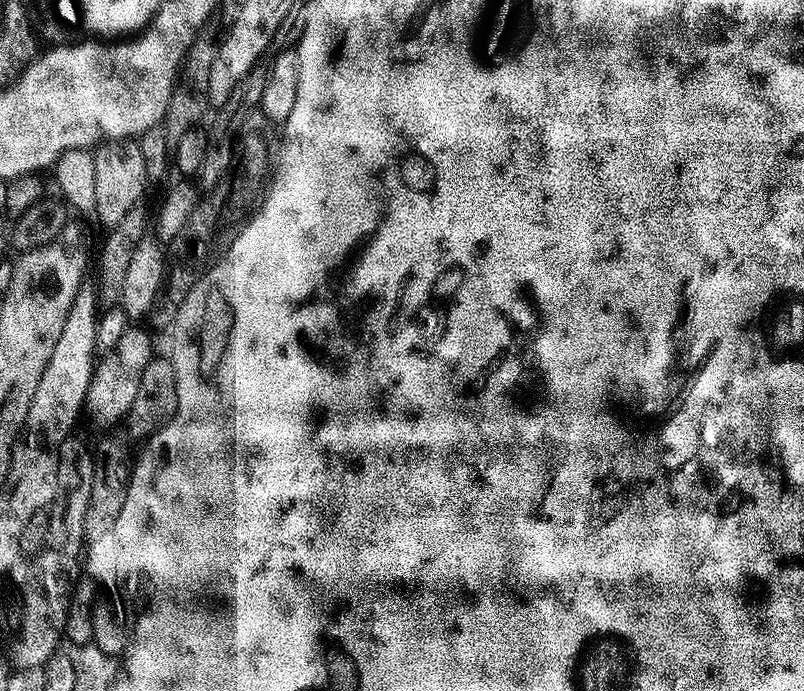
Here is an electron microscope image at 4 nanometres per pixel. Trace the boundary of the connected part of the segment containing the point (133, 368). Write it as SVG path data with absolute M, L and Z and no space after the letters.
M140 326L125 327L121 336L108 349L113 348L104 357L101 355L95 365L92 381L89 382L86 412L100 424L112 424L115 420L123 421L127 417L134 402L134 394L138 392L142 370L146 370L154 358L151 338L138 327Z

